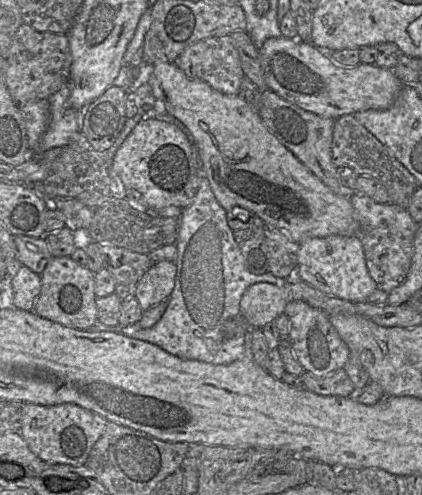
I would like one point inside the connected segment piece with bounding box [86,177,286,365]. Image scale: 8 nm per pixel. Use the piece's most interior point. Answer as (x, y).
(211, 277)

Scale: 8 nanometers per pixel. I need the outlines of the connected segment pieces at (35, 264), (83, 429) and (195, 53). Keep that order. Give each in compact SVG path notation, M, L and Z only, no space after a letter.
M16 235L13 240L16 260L40 275L51 257L45 238Z
M24 402L18 432L30 450L41 460L54 464L82 466L95 442L104 432L107 420L74 403L40 405Z
M230 35L210 37L188 46L174 61L189 78L207 82L213 89L226 94L239 96L240 84L245 76L239 53L232 44Z

